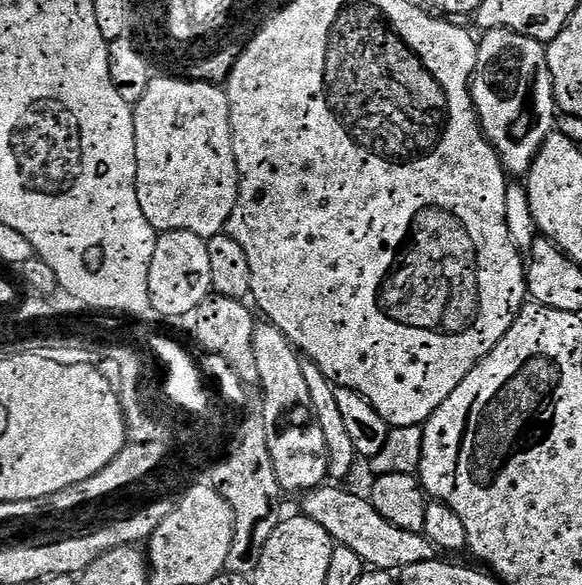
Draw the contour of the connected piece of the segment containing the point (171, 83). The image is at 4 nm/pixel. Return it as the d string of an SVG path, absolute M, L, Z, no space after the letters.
M173 75L165 76L151 76L143 97L133 106L134 126L136 127L136 199L140 199L140 211L144 211L144 219L148 219L148 223L152 223L152 227L159 234L171 233L179 229L209 239L229 226L230 216L238 202L238 168L232 147L230 101L226 98L225 92L217 85L205 85L199 81L179 81Z

